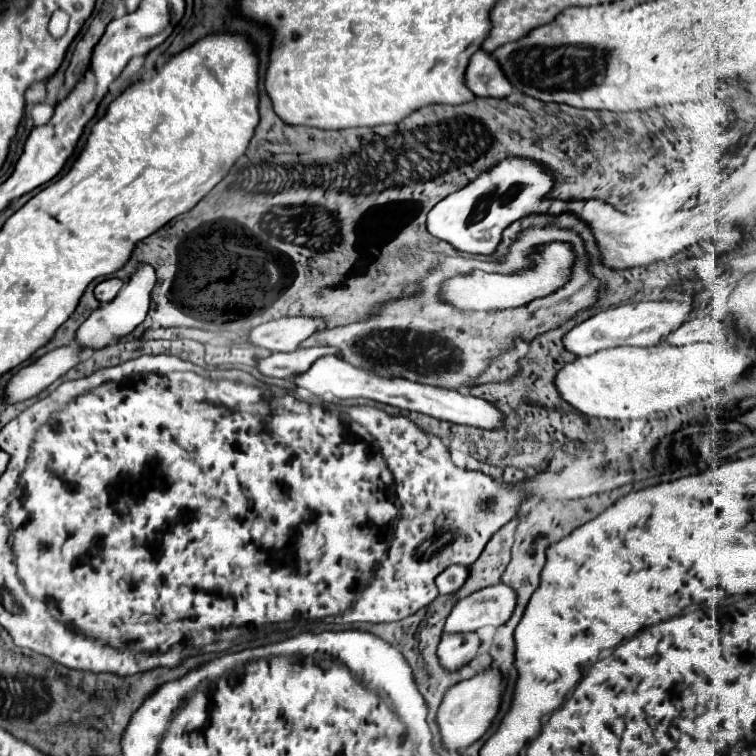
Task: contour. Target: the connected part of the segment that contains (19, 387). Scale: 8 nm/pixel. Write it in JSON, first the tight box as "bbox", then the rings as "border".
{"bbox":[5,346,87,402],"border":[[[61,346],[57,350],[47,352],[33,364],[21,368],[5,388],[5,402],[21,402],[31,396],[37,396],[41,390],[51,386],[57,378],[61,378],[69,368],[77,366],[87,354],[79,346]]]}

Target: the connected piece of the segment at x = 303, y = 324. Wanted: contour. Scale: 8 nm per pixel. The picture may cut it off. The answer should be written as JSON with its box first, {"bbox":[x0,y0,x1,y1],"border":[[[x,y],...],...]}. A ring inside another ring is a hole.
{"bbox":[247,316,321,352],"border":[[[307,316],[279,318],[253,328],[247,340],[249,344],[267,348],[271,352],[293,352],[319,326],[321,326],[321,320],[317,318],[307,318]]]}

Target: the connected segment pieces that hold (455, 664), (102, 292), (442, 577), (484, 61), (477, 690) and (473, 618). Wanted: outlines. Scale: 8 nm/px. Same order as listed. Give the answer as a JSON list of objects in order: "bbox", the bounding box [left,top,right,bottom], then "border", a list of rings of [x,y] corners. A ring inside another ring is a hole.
[{"bbox":[439,632,481,670],"border":[[[471,632],[471,634],[445,634],[441,638],[439,644],[439,660],[441,666],[445,666],[447,670],[457,670],[459,666],[471,662],[471,658],[477,654],[481,646],[479,634]]]},{"bbox":[95,278,123,302],"border":[[[107,278],[107,280],[103,280],[103,282],[99,282],[95,286],[95,298],[99,302],[111,302],[111,298],[117,296],[117,292],[121,290],[121,286],[123,286],[123,280],[119,280],[119,278]]]},{"bbox":[437,566,469,594],"border":[[[449,566],[449,570],[445,570],[437,576],[439,594],[457,592],[463,586],[463,582],[467,580],[467,574],[469,574],[469,570],[465,570],[465,566]]]},{"bbox":[465,50,513,98],"border":[[[479,50],[471,56],[465,80],[475,96],[483,98],[505,98],[513,90],[513,84],[505,78],[505,72],[501,72],[501,64],[485,50]]]},{"bbox":[437,666,507,752],"border":[[[489,666],[481,670],[479,674],[475,674],[473,678],[453,684],[445,692],[439,712],[437,712],[437,724],[439,724],[445,748],[459,752],[471,746],[475,740],[479,740],[485,734],[485,730],[491,726],[493,718],[499,712],[499,706],[505,694],[505,686],[507,682],[505,678],[501,678],[501,670],[493,670],[493,666]]]},{"bbox":[443,582,517,632],"border":[[[503,582],[487,586],[485,590],[477,590],[455,604],[443,632],[471,632],[483,626],[497,628],[511,618],[515,604],[517,594],[513,594],[513,590]]]}]

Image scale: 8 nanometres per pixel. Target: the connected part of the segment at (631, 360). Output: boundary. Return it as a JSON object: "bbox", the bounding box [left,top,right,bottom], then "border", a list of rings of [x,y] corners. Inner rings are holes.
{"bbox":[555,340,755,420],"border":[[[735,340],[731,344],[719,346],[707,342],[687,346],[659,344],[651,348],[621,346],[577,358],[557,374],[555,384],[563,400],[587,416],[611,420],[625,418],[627,396],[629,418],[643,418],[651,412],[665,412],[677,406],[685,406],[709,396],[711,392],[735,384],[751,368],[753,358],[755,348],[745,340]],[[625,384],[631,386],[625,390]]]}

